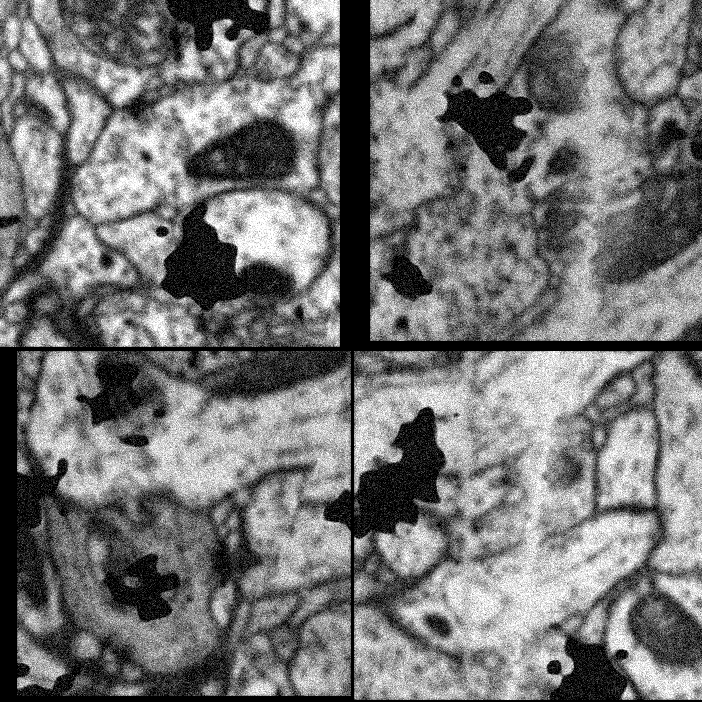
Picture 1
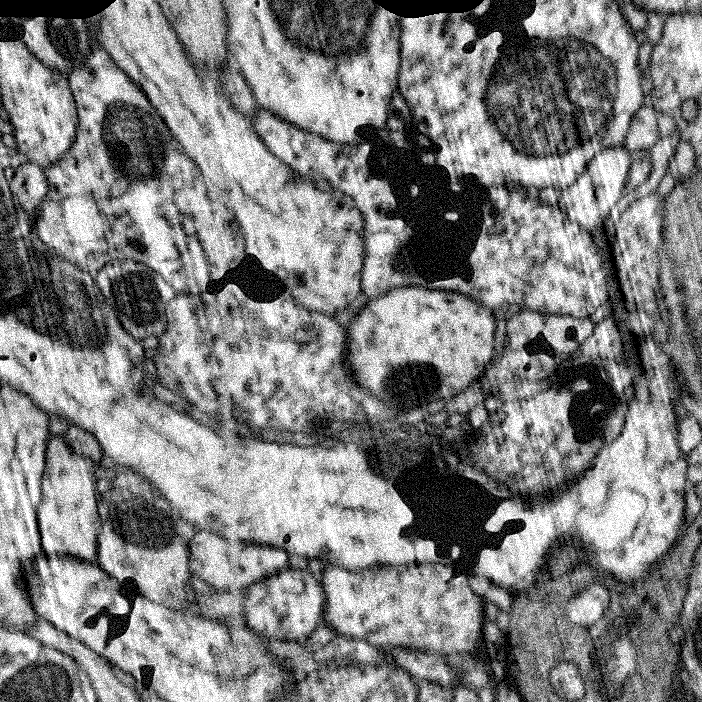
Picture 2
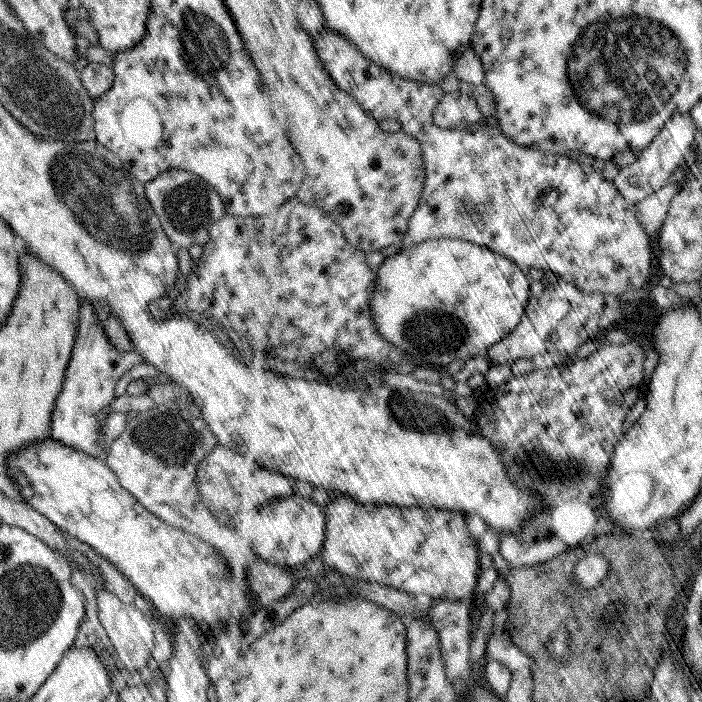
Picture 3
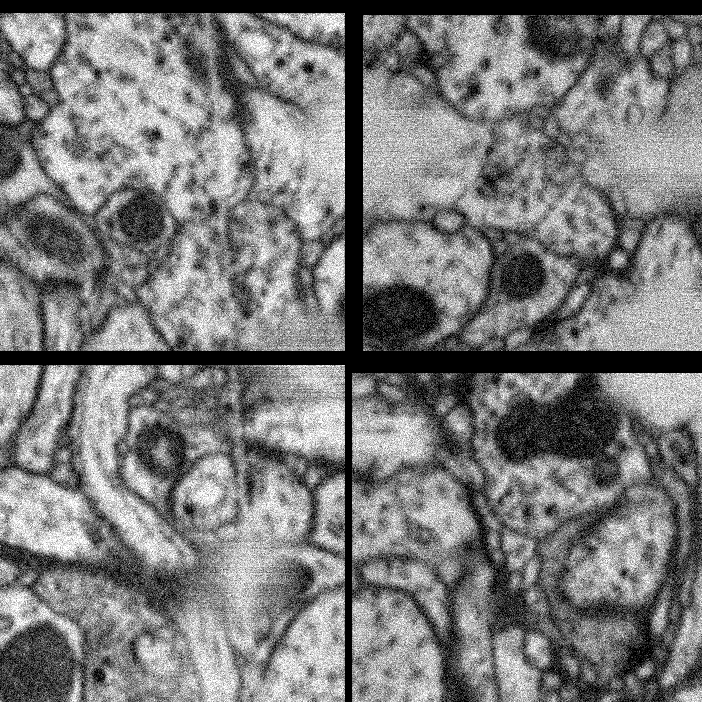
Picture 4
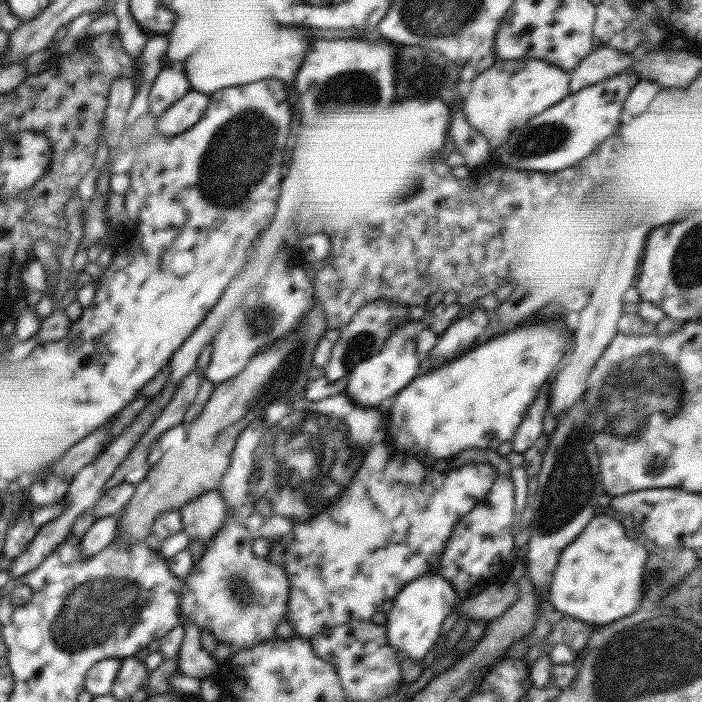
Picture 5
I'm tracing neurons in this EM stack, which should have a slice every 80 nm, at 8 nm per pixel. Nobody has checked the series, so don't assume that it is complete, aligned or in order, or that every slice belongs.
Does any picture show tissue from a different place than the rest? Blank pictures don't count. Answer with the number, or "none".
5

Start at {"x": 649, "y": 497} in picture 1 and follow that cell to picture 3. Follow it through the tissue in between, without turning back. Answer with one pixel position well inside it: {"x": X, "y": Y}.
{"x": 90, "y": 376}

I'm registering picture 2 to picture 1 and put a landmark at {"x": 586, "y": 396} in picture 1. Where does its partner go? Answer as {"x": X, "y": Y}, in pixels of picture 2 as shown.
{"x": 107, "y": 456}

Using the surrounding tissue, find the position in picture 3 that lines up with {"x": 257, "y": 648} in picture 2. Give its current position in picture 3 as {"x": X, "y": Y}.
{"x": 257, "y": 575}

